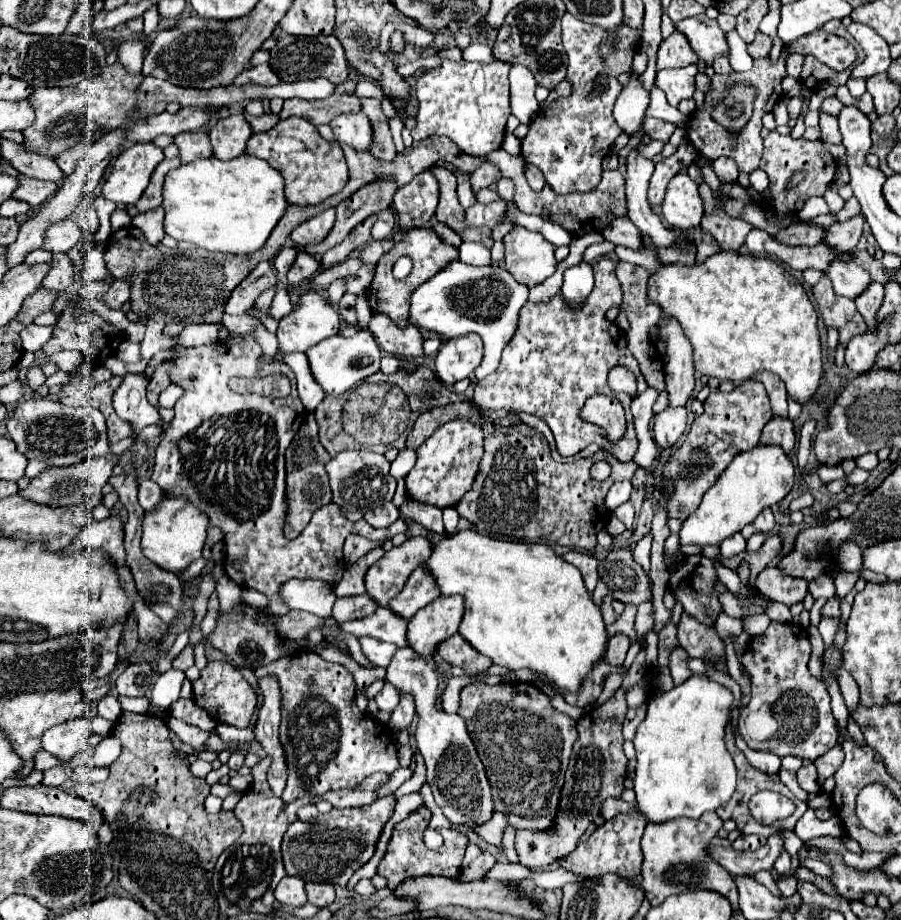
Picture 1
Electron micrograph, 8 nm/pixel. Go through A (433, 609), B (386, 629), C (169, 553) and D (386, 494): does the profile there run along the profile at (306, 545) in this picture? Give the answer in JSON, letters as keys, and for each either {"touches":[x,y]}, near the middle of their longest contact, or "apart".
{"A":"apart","B":"apart","C":{"touches":[190,504]},"D":{"touches":[337,505]}}

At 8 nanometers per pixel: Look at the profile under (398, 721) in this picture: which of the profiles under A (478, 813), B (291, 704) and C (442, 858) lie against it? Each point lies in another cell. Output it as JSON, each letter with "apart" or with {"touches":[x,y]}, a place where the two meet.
{"A":{"touches":[412,698]},"B":{"touches":[391,728]},"C":"apart"}

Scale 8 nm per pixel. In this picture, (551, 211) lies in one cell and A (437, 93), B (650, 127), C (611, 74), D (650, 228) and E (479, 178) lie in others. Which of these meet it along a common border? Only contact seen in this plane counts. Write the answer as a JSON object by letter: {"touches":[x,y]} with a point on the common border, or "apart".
{"A":{"touches":[492,151]},"B":"apart","C":{"touches":[575,192]},"D":{"touches":[625,197]},"E":{"touches":[496,166]}}

